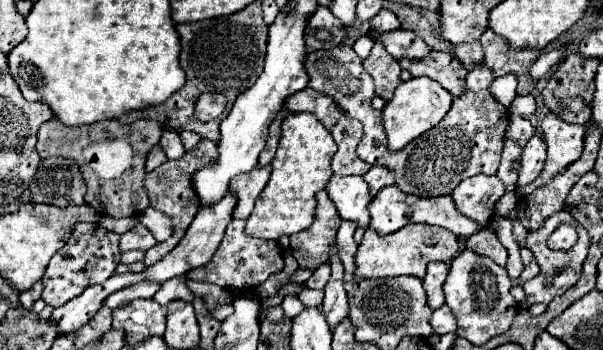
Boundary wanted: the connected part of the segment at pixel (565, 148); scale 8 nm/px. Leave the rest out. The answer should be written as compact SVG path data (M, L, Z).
M548 114L544 118L542 134L548 144L546 166L532 184L516 190L516 194L520 198L530 196L532 192L544 188L552 178L556 178L560 172L564 172L568 168L568 164L576 162L584 150L584 126L568 124L554 114Z

